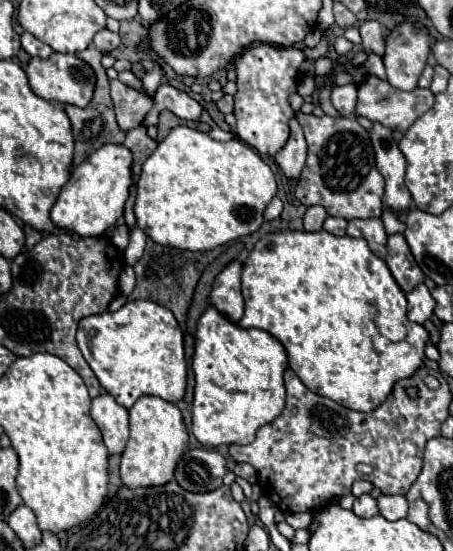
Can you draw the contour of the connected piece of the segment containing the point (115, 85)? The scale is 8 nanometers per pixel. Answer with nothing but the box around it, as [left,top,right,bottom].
[110,80,152,132]

